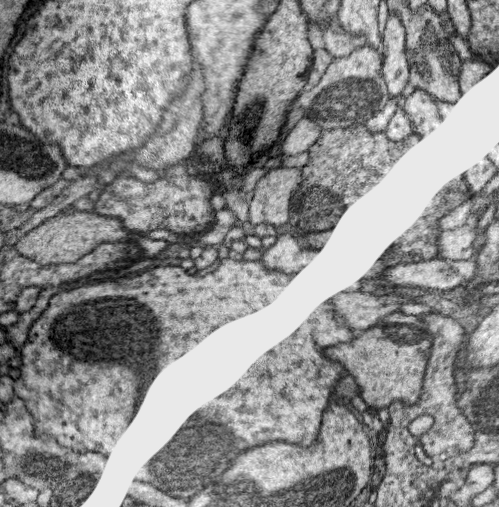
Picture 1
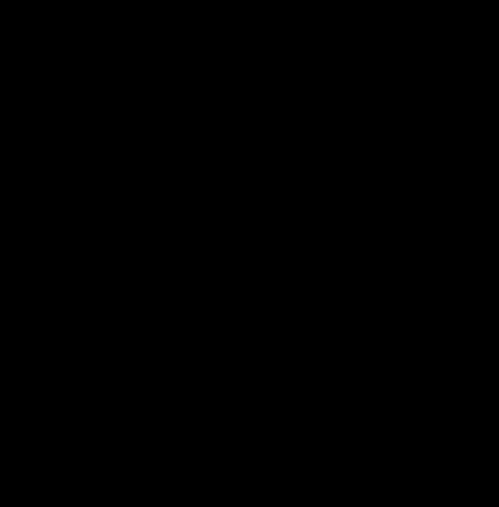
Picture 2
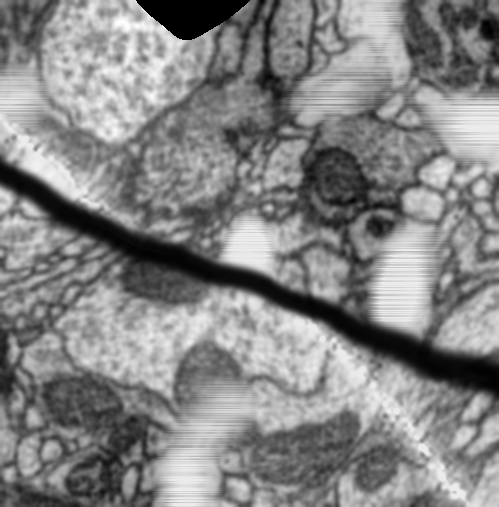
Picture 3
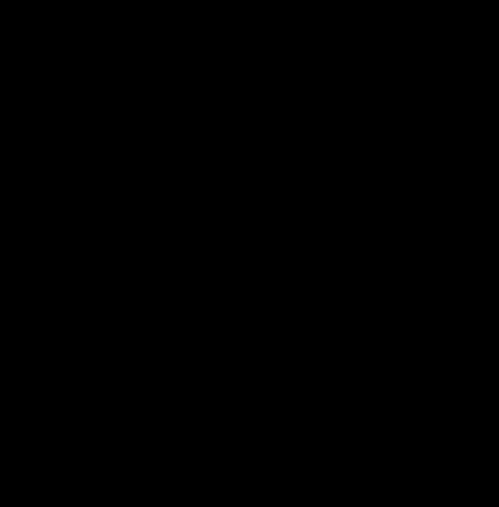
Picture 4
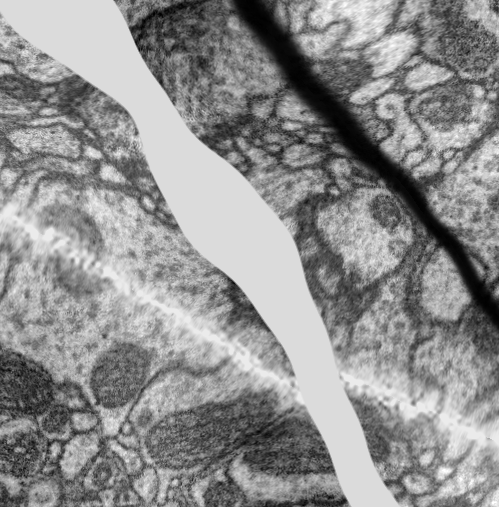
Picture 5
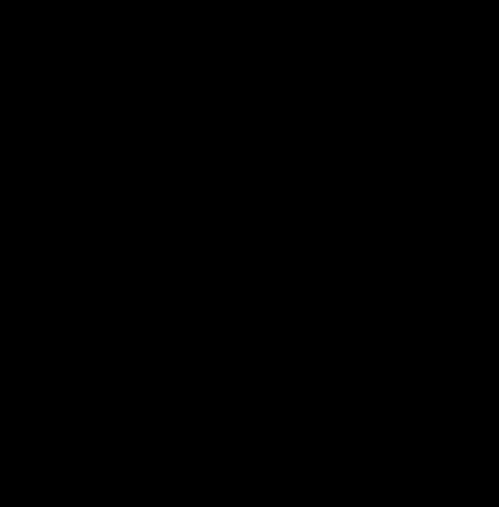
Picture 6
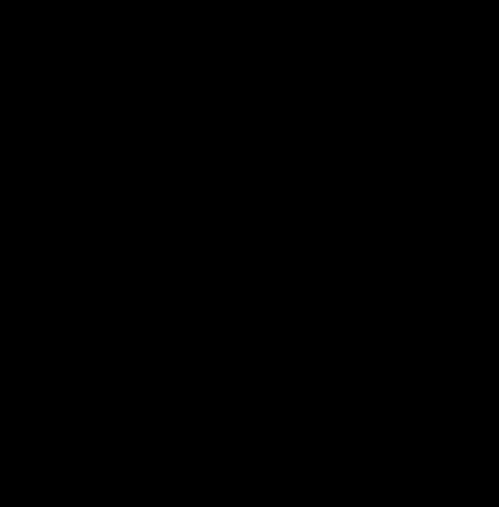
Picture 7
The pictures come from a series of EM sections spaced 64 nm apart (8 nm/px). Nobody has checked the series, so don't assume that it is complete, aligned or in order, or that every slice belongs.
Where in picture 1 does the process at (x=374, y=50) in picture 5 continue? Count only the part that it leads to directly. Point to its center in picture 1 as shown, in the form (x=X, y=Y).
(x=395, y=69)

